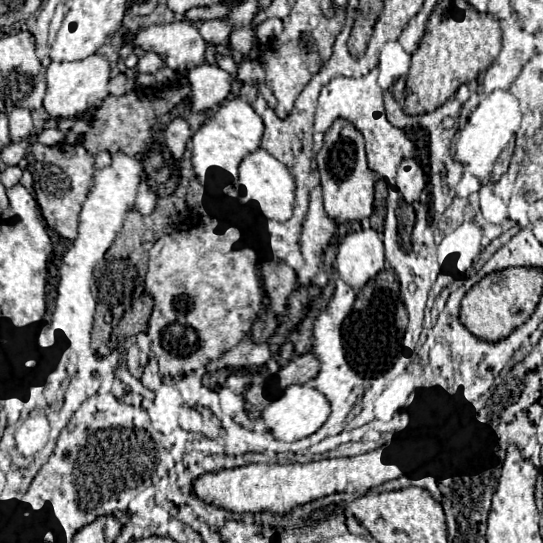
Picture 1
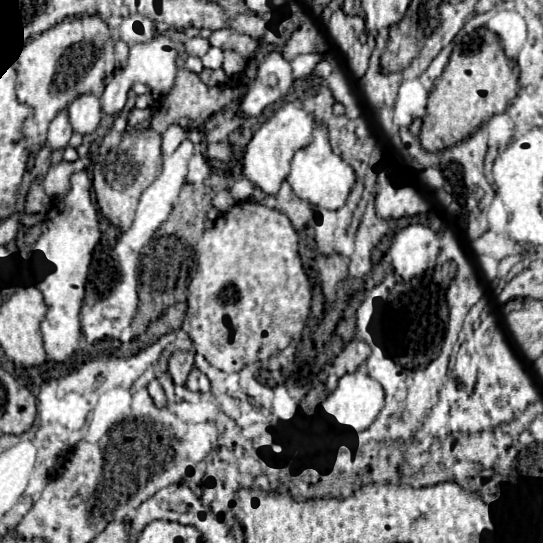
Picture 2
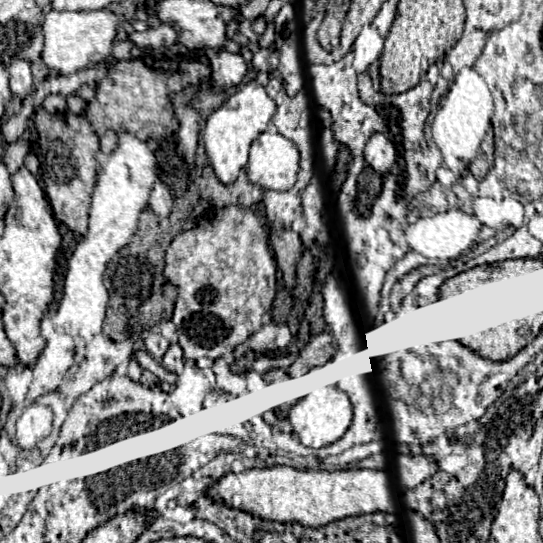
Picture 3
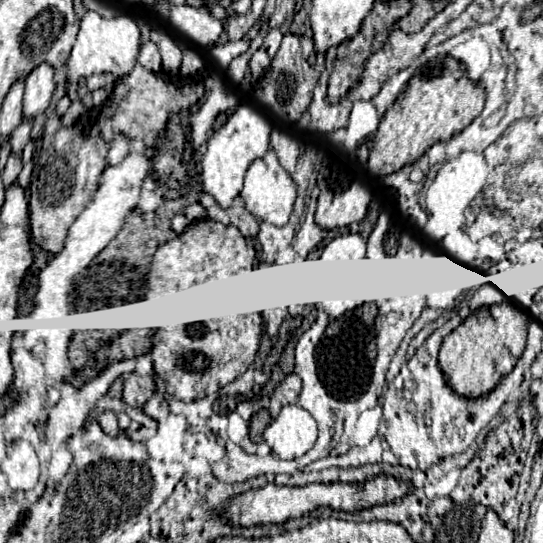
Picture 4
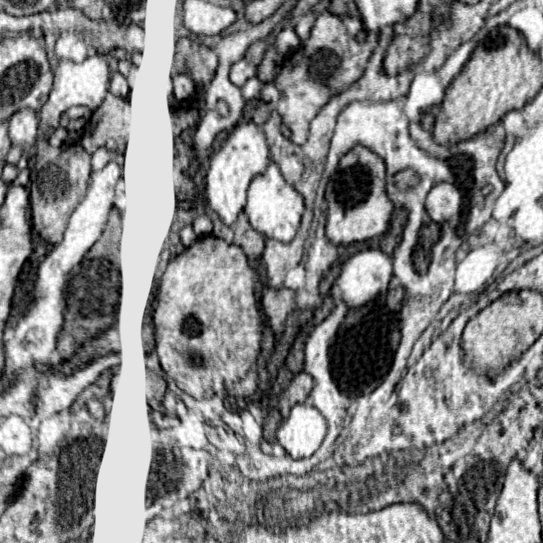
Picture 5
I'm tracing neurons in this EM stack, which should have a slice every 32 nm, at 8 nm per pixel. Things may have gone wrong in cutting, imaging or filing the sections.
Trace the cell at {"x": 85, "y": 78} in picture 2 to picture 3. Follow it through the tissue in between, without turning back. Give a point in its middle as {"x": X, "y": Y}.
{"x": 6, "y": 24}

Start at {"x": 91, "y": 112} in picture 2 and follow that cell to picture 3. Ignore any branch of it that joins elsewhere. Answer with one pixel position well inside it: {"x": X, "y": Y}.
{"x": 20, "y": 74}

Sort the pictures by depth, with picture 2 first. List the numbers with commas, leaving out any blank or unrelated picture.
2, 5, 4, 1, 3

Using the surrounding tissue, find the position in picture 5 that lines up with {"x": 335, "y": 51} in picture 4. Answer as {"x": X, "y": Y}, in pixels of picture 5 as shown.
{"x": 390, "y": 28}

